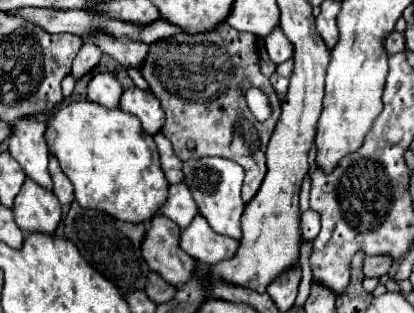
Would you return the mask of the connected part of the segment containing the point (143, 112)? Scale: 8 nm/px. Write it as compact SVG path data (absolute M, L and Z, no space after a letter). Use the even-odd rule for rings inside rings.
M128 88L122 96L120 108L128 114L138 116L142 128L148 134L156 134L164 126L164 110L160 106L160 100L150 92L144 92L140 88Z

